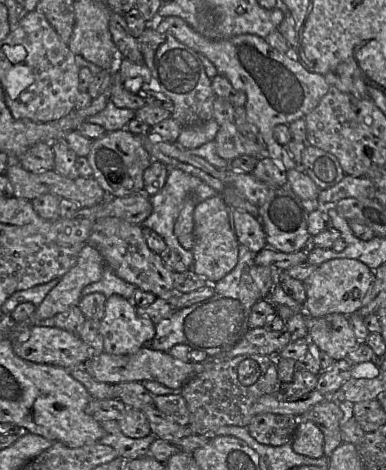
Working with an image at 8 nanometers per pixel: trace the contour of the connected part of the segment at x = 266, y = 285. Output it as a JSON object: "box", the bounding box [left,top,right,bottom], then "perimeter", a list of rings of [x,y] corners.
{"box":[142,244,280,357],"perimeter":[[[239,244],[238,262],[227,275],[212,284],[214,294],[191,306],[177,309],[171,316],[155,324],[154,337],[144,342],[142,347],[169,352],[174,345],[184,344],[188,346],[190,350],[203,351],[210,357],[222,356],[231,350],[250,329],[248,319],[252,306],[262,299],[269,298],[275,284],[277,272],[280,272],[280,270],[271,266],[256,265],[254,262],[255,255],[256,253]]]}

